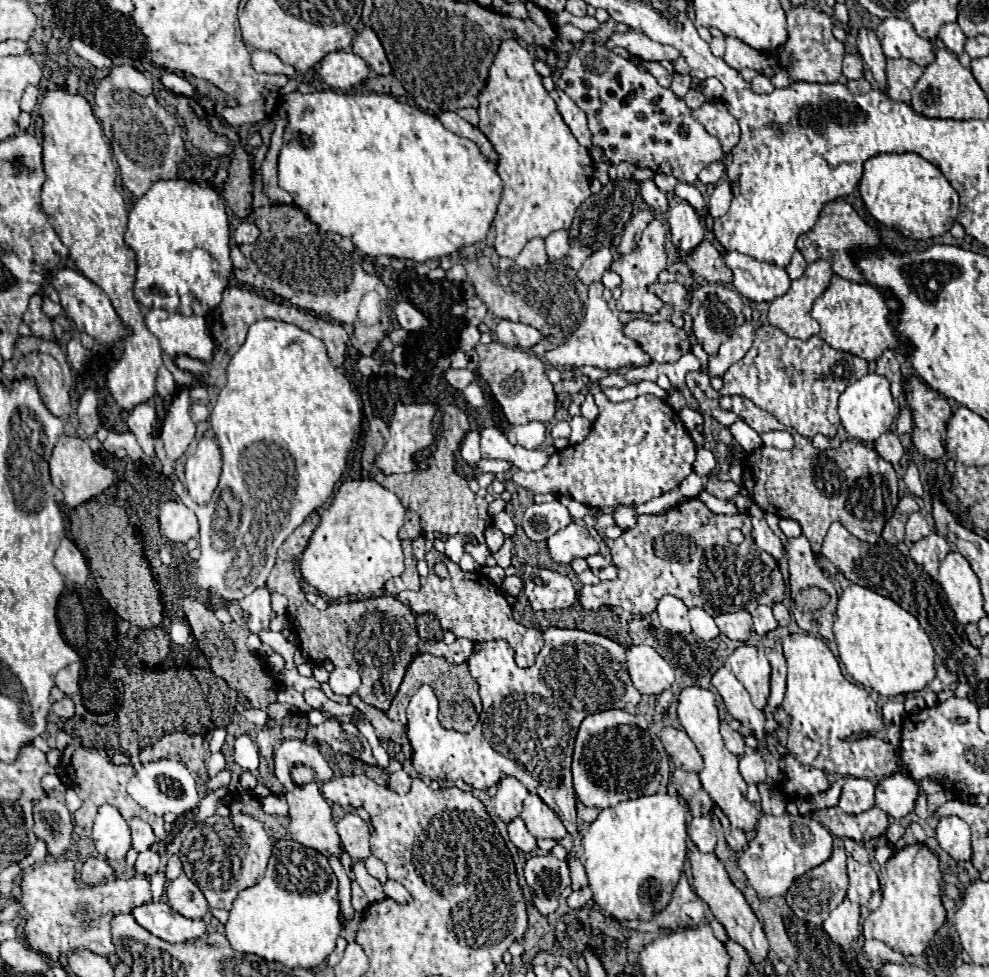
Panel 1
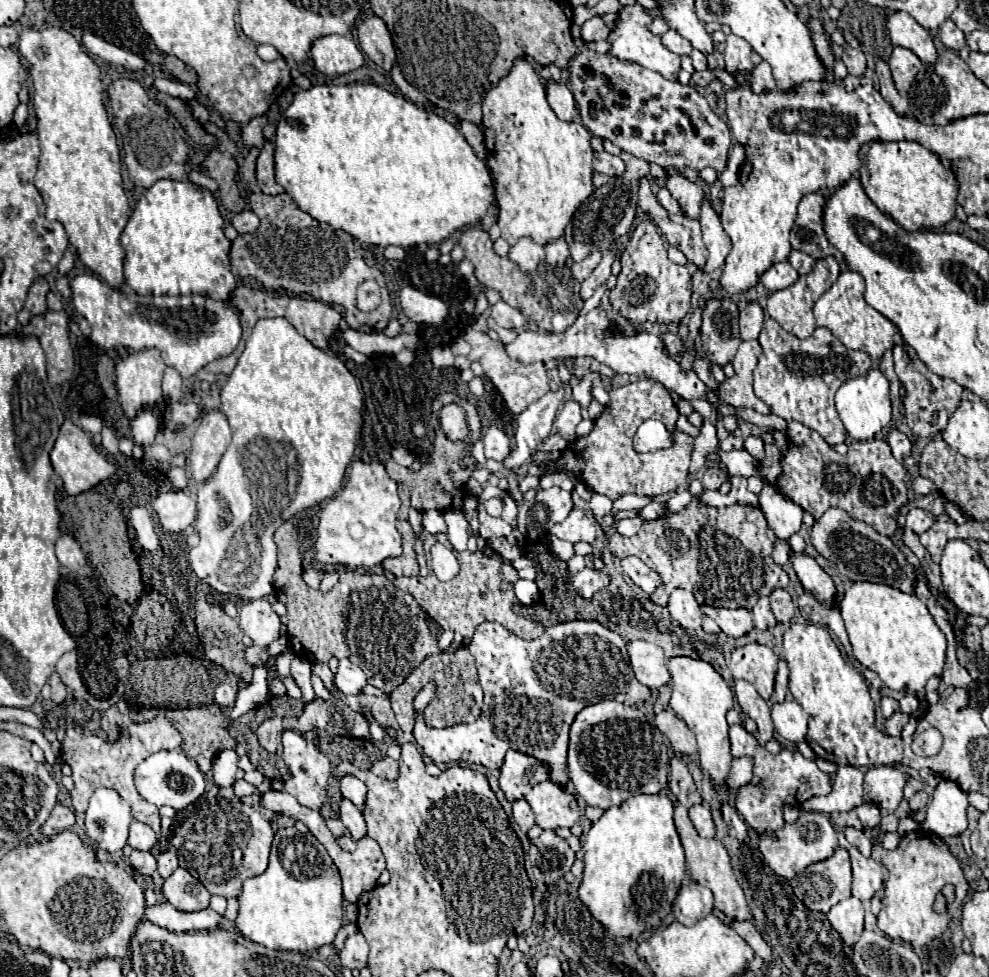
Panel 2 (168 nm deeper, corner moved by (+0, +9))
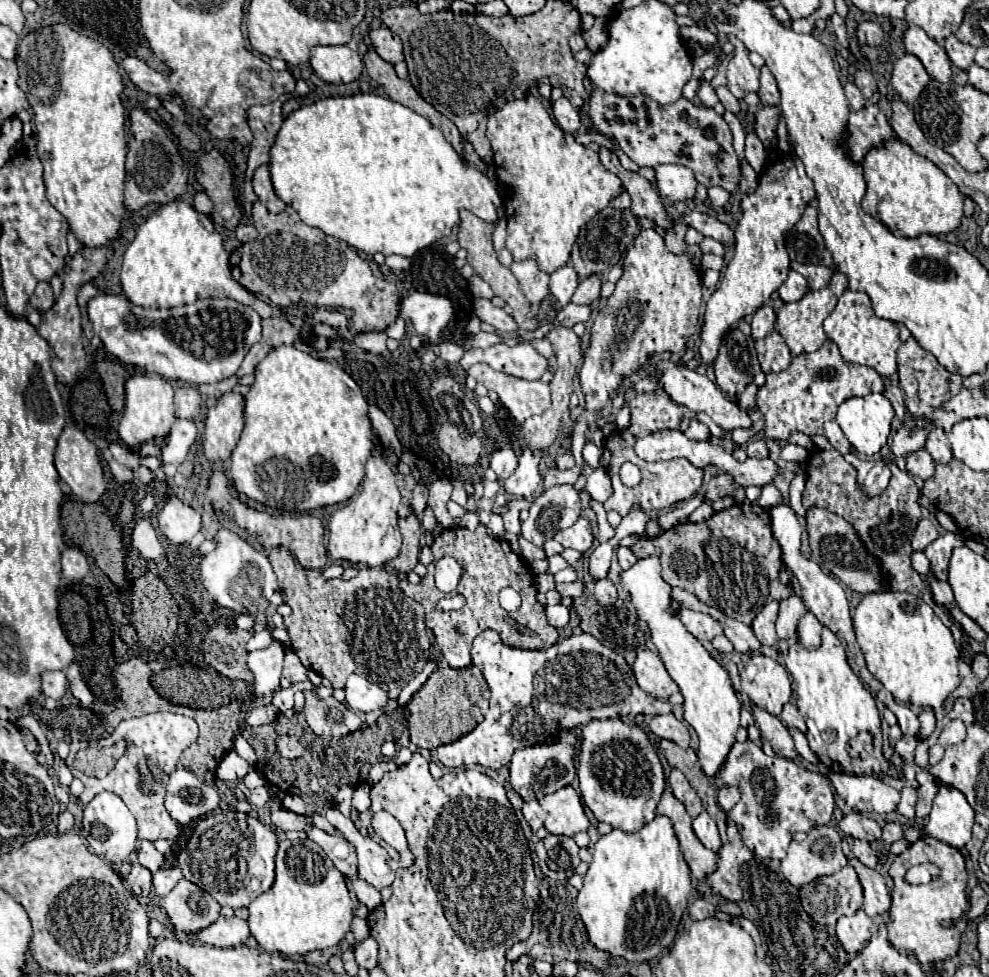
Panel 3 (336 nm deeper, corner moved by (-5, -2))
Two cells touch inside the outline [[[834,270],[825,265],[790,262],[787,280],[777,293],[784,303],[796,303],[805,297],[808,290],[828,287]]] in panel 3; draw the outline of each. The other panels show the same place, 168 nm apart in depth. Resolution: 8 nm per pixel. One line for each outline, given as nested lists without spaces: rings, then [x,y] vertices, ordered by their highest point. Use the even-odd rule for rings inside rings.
[[[790,262],[790,270],[797,271],[808,281],[810,290],[820,290],[829,286],[834,268],[819,264],[801,264]]]
[[[790,270],[787,280],[781,284],[777,293],[784,303],[796,303],[805,297],[808,290],[810,288],[807,279],[797,271]]]

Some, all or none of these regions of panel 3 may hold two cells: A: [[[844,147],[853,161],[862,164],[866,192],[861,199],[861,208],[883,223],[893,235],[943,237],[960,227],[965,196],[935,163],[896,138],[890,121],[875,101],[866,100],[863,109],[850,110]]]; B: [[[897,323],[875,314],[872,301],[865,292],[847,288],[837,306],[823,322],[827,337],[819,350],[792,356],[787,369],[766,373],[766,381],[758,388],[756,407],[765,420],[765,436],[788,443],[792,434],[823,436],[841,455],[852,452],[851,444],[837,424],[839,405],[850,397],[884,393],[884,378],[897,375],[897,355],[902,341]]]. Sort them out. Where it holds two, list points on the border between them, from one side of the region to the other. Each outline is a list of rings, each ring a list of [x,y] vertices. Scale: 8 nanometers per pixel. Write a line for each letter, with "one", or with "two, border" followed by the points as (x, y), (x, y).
A: two, border (895, 138), (888, 138), (871, 146), (862, 158), (862, 163)
B: two, border (827, 340), (829, 339), (836, 346), (844, 360), (870, 366), (884, 377)

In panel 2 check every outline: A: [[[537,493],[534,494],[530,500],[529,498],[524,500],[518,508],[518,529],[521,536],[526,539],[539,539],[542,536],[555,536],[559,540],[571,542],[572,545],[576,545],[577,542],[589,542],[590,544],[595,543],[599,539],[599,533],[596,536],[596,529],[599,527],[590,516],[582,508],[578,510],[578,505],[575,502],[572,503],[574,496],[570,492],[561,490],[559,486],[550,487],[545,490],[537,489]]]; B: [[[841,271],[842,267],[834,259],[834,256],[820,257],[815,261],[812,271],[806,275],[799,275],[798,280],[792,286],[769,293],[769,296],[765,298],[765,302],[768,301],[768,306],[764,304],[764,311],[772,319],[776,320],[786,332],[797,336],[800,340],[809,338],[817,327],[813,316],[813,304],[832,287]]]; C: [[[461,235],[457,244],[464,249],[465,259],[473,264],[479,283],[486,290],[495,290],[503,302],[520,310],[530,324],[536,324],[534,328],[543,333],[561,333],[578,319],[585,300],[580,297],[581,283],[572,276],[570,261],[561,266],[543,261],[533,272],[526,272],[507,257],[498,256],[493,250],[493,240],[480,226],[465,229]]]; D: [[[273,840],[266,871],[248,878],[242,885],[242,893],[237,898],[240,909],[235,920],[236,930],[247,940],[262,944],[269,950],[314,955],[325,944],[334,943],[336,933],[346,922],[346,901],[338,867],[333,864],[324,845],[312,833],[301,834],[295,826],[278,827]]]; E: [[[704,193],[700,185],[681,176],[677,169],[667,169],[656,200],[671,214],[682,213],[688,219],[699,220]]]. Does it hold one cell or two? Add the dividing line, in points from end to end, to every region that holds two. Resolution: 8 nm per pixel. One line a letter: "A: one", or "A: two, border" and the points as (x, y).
A: two, border (575, 505), (562, 521), (556, 523), (548, 531), (548, 535)
B: one
C: one
D: one
E: two, border (661, 184), (676, 200), (681, 212)

